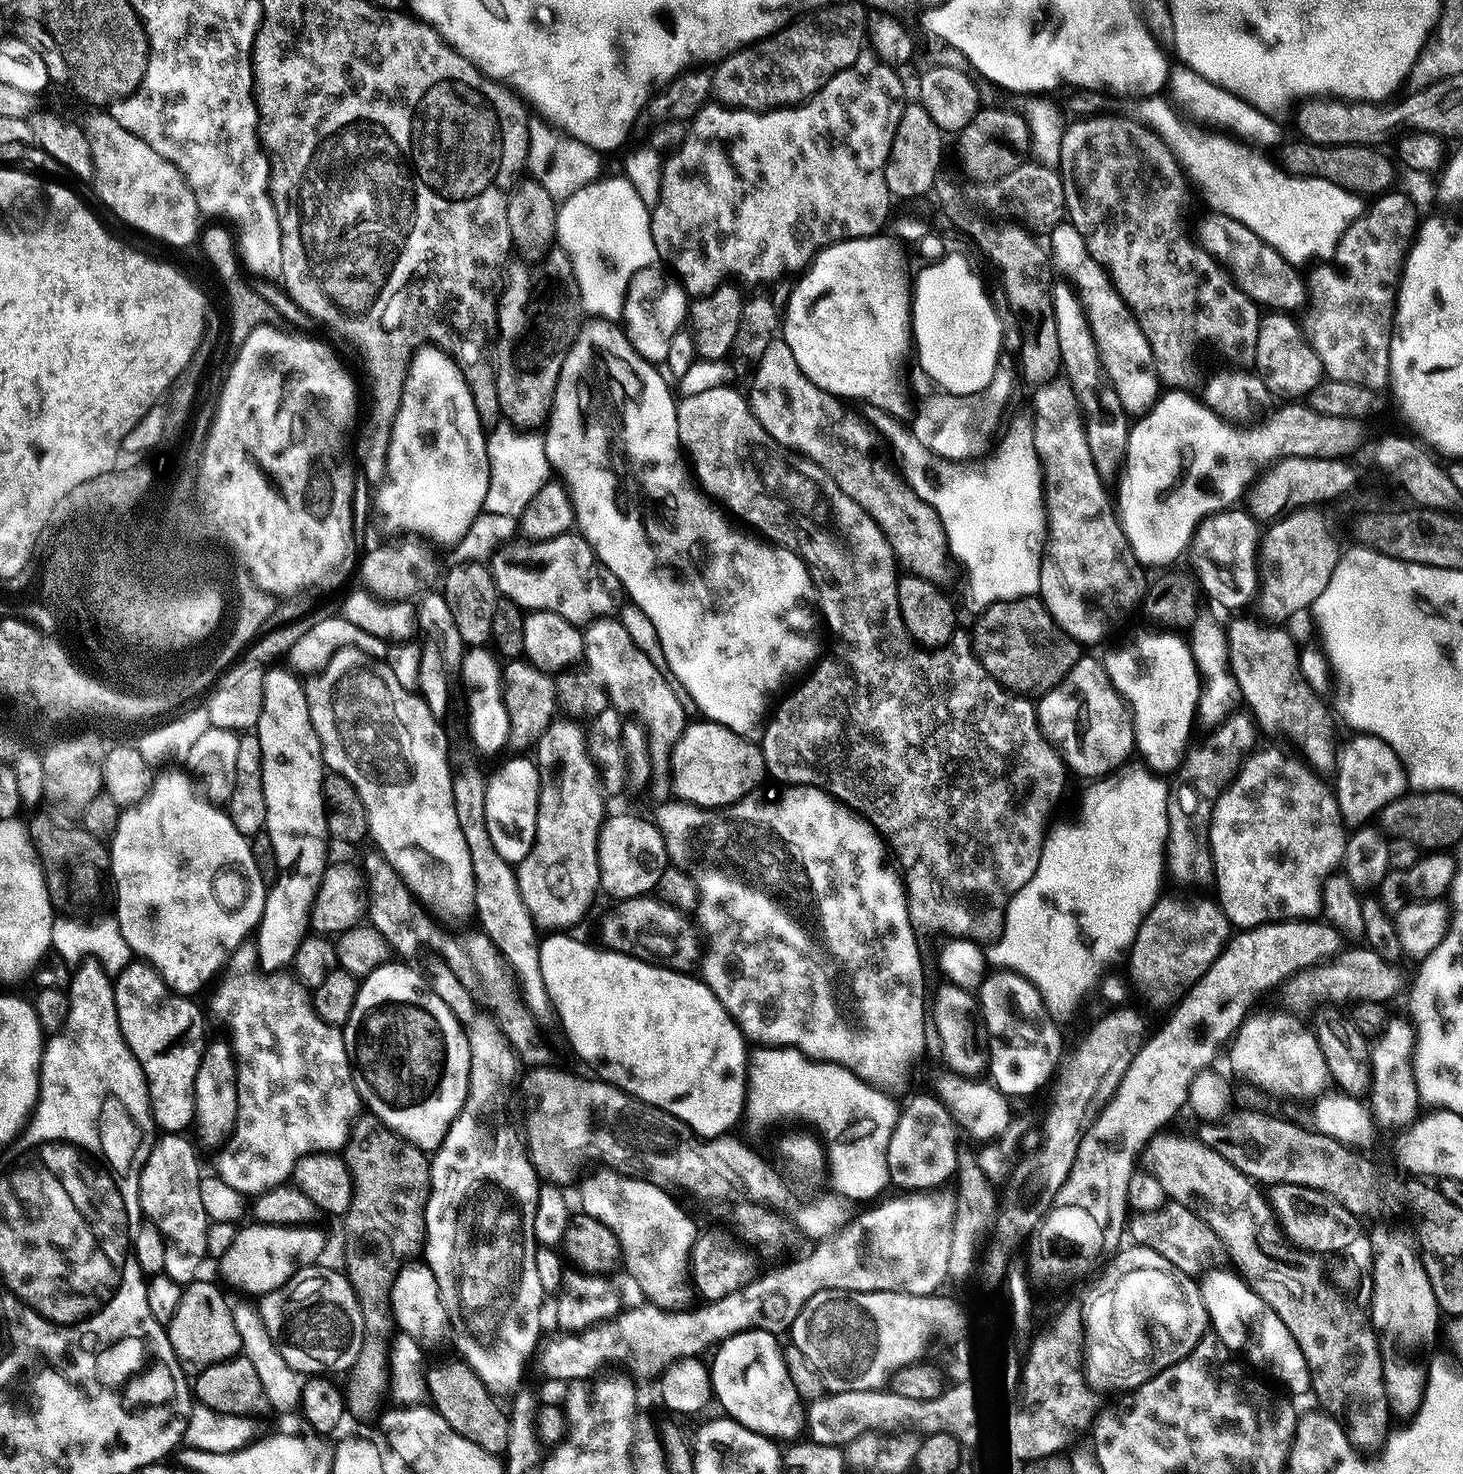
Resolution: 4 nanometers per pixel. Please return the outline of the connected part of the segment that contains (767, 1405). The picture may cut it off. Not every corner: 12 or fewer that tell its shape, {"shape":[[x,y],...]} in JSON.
{"shape":[[749,1328],[711,1353],[710,1388],[731,1419],[799,1437],[798,1388],[776,1338]]}

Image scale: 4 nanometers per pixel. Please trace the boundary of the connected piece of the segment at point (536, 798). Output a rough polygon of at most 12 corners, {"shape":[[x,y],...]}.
{"shape":[[508,760],[486,780],[486,830],[521,864],[536,827],[540,770]]}

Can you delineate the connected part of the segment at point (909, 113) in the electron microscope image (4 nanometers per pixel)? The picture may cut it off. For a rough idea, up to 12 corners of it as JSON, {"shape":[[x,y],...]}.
{"shape":[[905,103],[884,167],[897,201],[937,187],[945,133]]}

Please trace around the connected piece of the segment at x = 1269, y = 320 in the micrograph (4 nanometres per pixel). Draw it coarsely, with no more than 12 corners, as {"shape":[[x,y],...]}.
{"shape":[[1287,311],[1260,317],[1255,371],[1276,398],[1320,385],[1318,354]]}

